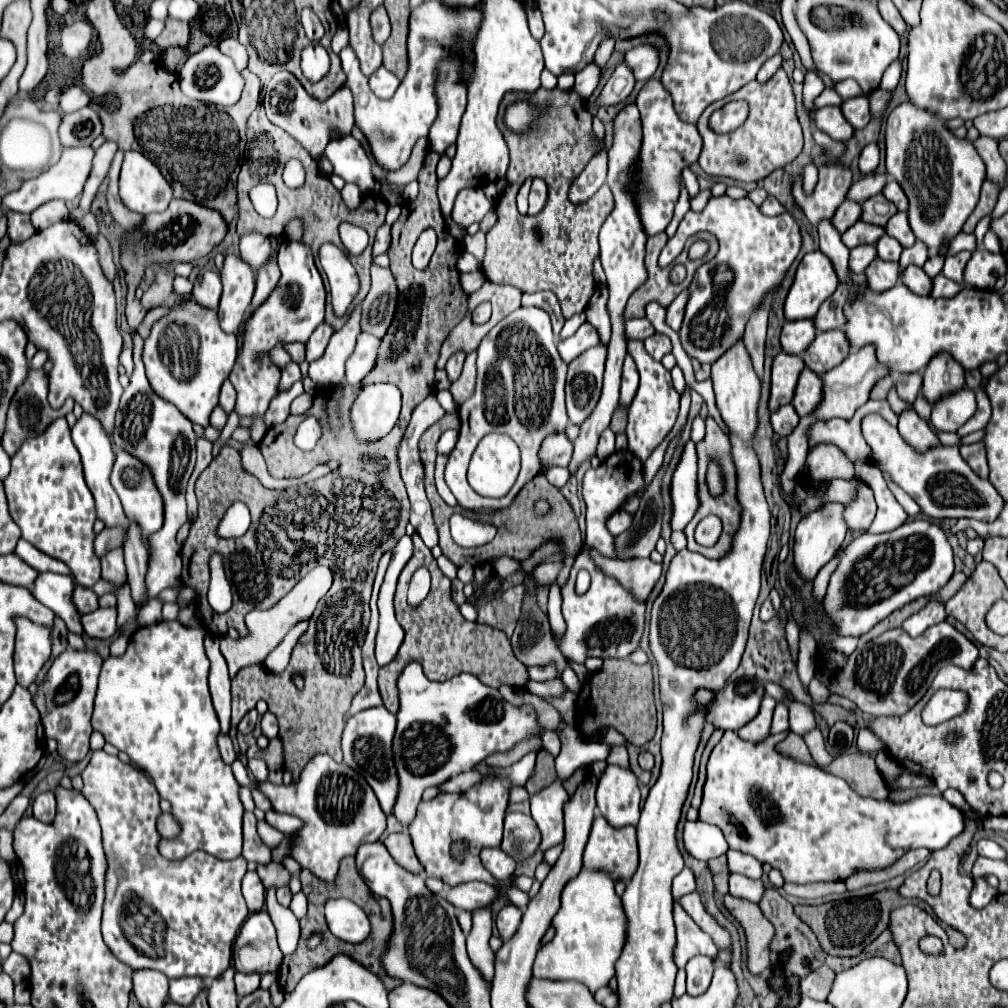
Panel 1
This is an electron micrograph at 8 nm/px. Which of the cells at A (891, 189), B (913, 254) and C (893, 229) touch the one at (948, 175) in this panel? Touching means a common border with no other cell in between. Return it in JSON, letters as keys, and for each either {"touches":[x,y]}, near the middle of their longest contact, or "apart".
{"A":{"touches":[903,190]},"B":{"touches":[925,243]},"C":{"touches":[910,226]}}

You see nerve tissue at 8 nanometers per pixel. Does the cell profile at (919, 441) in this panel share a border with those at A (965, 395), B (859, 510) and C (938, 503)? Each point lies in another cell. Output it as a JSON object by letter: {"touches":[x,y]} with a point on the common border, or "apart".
{"A":{"touches":[933,427]},"B":"apart","C":{"touches":[911,446]}}

